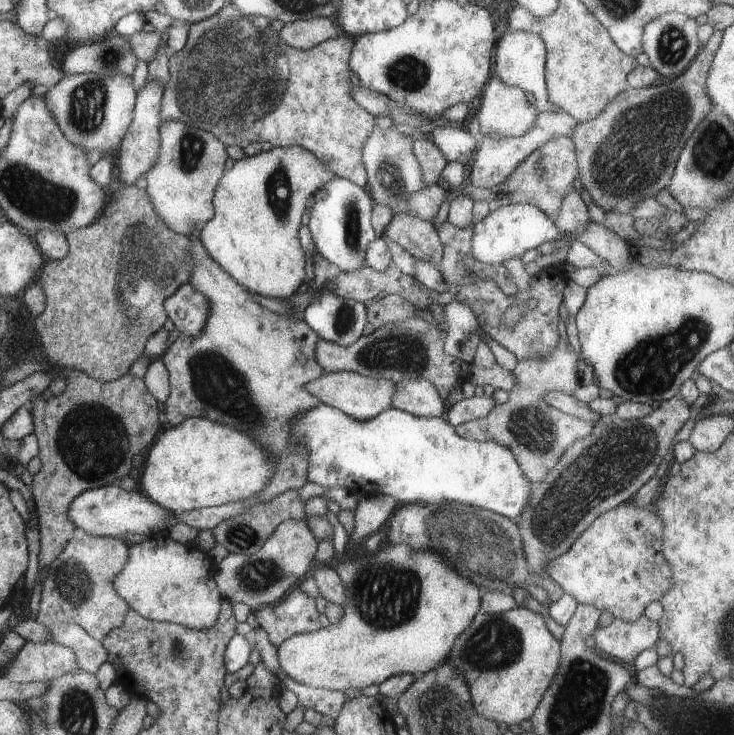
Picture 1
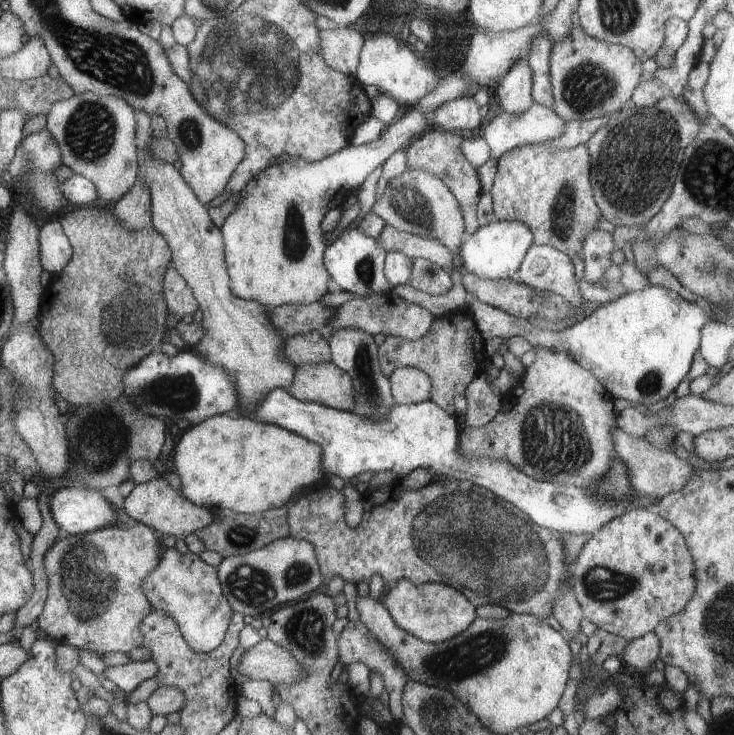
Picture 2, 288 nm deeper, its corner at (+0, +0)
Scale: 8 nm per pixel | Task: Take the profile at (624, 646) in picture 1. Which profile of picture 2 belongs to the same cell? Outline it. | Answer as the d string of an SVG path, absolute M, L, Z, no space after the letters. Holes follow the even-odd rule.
M647 632L641 638L627 640L627 646L619 654L619 660L645 674L649 668L653 668L653 662L659 660L657 654L659 654L659 640L655 632Z

